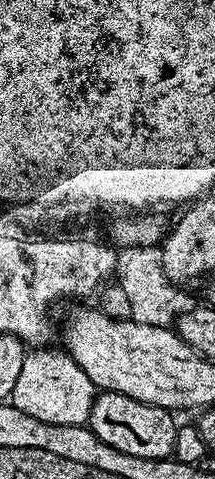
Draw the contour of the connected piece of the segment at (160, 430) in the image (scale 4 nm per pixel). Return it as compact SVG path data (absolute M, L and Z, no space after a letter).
M107 390L94 397L87 426L98 440L119 452L136 458L165 460L173 454L175 448L178 423L173 422L173 418L174 415L168 410Z

